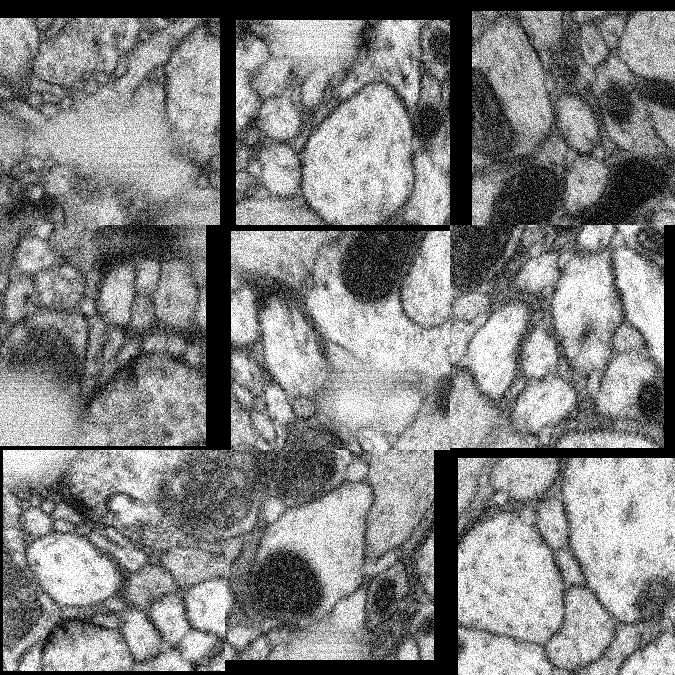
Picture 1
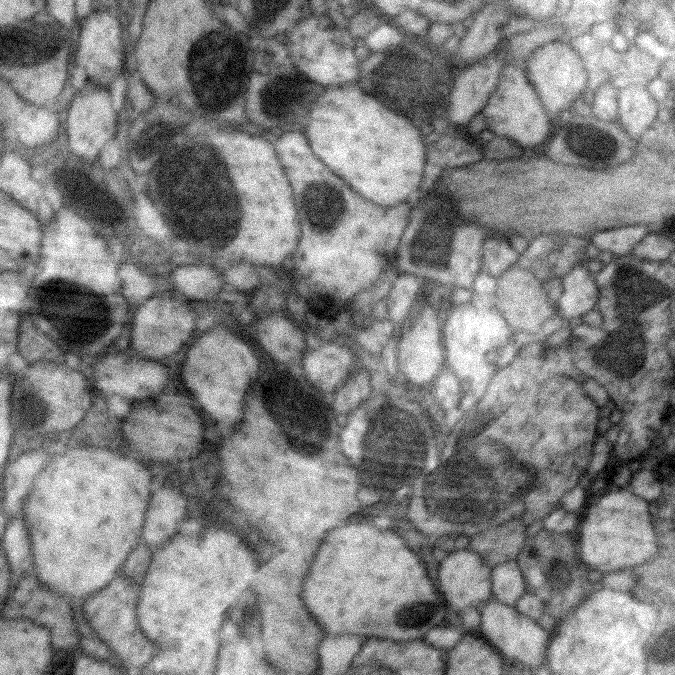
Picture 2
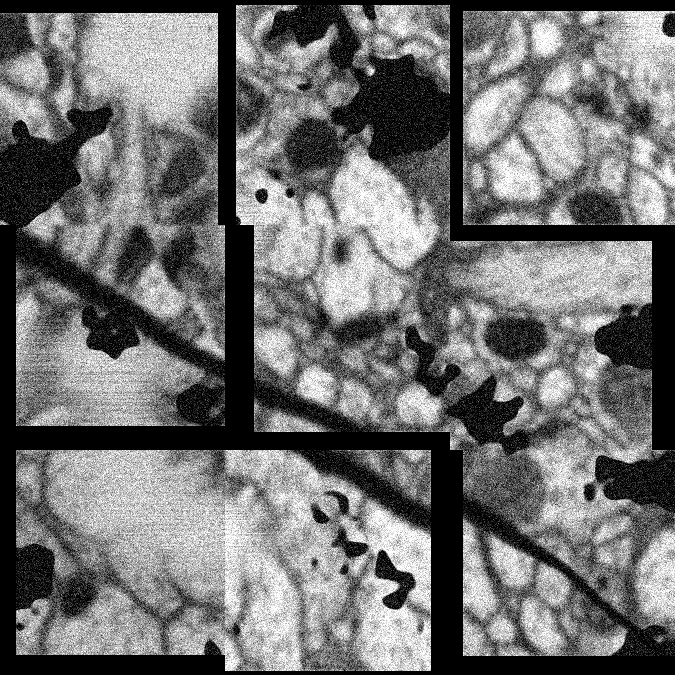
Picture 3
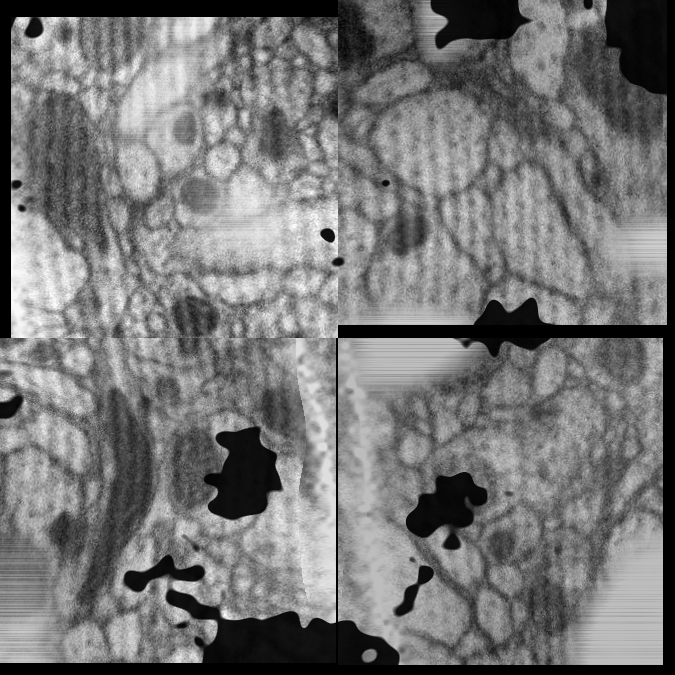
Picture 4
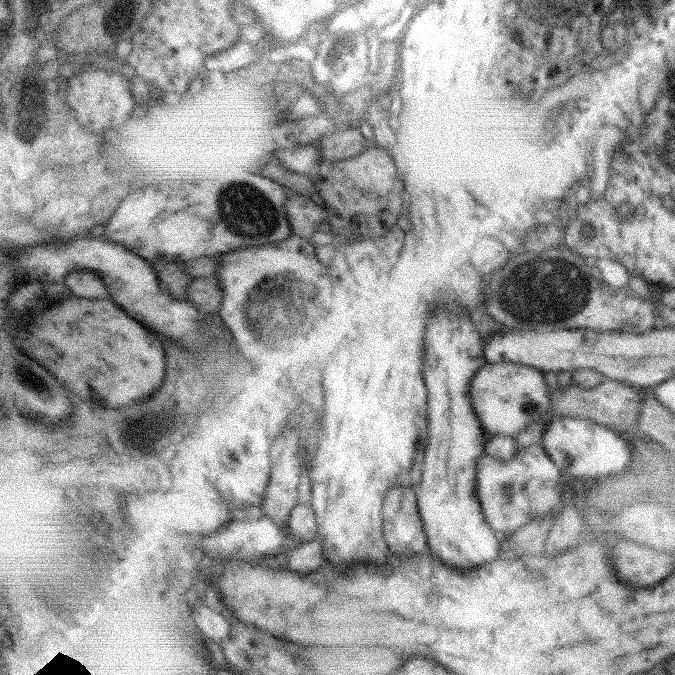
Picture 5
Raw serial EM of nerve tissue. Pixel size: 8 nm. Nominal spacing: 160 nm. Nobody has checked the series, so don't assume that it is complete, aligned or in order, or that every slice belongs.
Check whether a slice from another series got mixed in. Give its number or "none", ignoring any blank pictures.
5

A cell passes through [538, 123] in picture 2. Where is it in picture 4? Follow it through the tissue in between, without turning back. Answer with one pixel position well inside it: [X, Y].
[142, 178]

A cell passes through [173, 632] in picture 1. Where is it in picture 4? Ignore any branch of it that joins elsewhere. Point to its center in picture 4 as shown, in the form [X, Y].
[509, 580]

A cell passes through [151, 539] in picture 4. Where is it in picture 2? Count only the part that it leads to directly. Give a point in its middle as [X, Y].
[162, 328]

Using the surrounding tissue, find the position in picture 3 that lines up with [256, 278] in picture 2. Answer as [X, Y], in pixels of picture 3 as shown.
[281, 306]

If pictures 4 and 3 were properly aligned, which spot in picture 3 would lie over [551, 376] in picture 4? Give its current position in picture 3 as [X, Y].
[554, 412]

